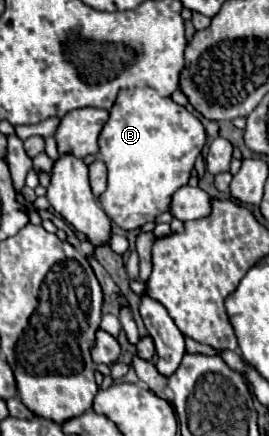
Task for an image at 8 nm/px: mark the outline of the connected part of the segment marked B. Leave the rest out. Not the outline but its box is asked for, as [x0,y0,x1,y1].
[96,86,206,230]

